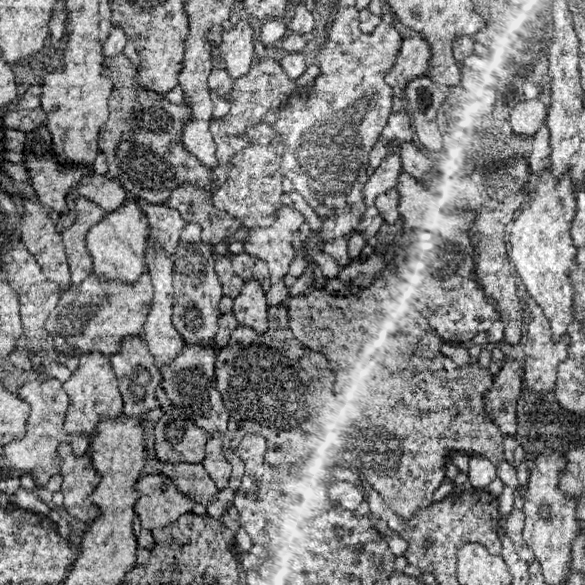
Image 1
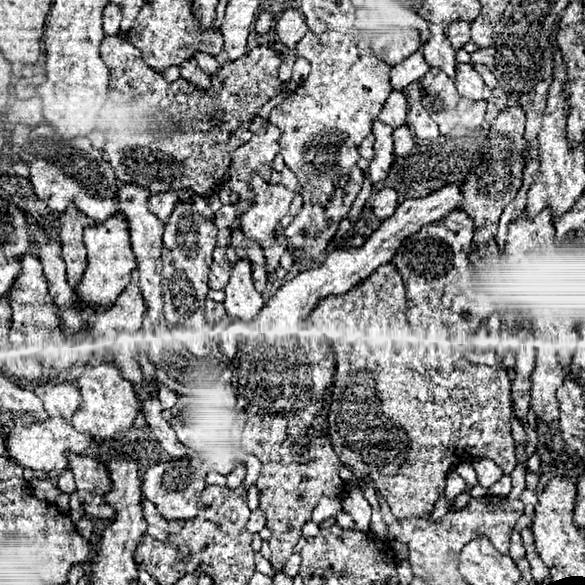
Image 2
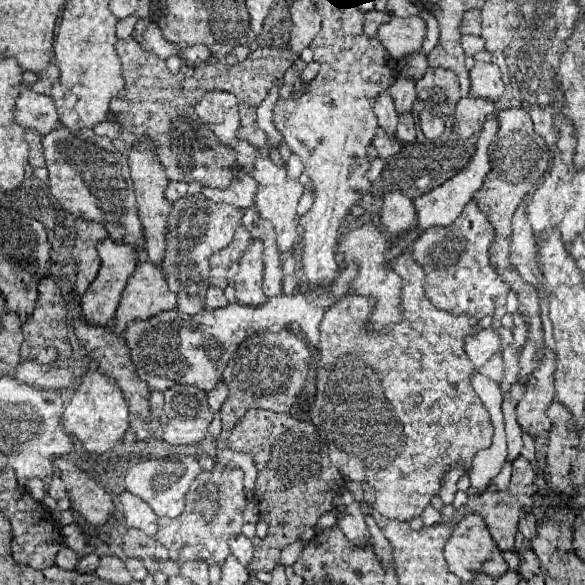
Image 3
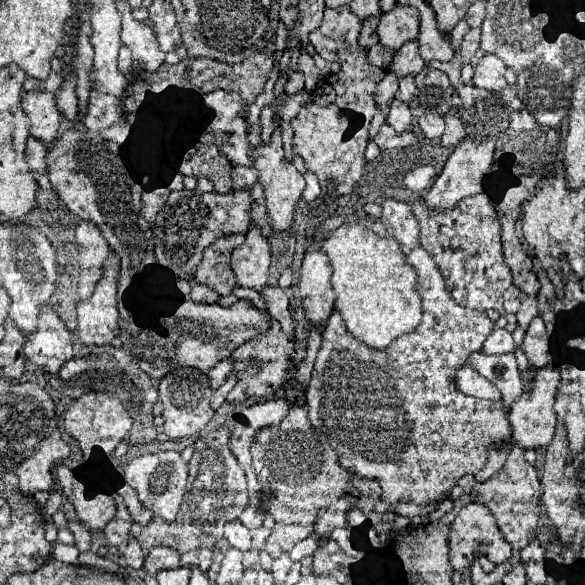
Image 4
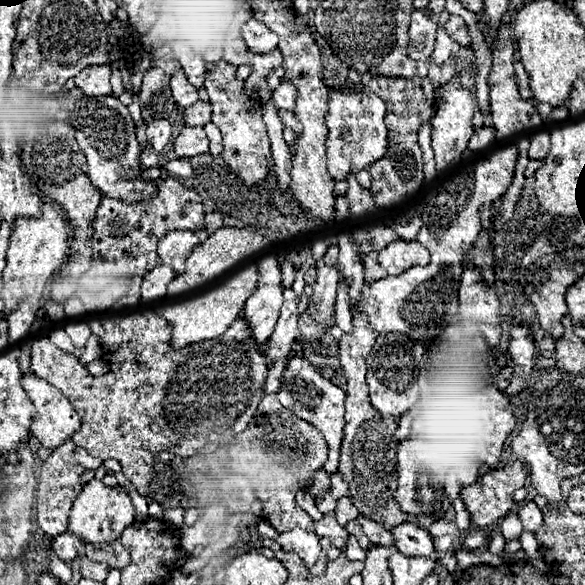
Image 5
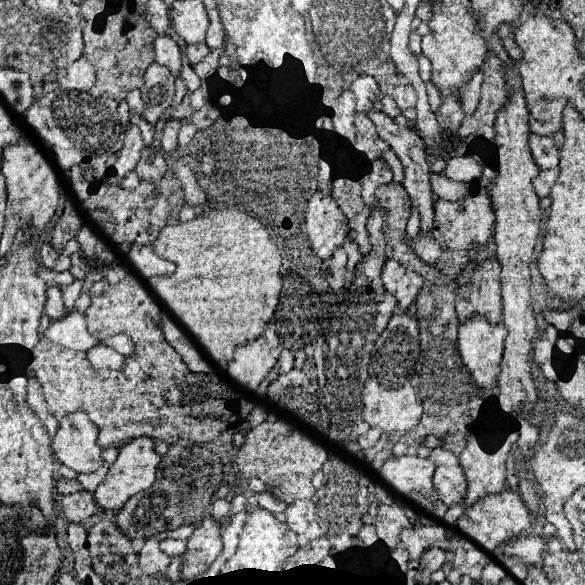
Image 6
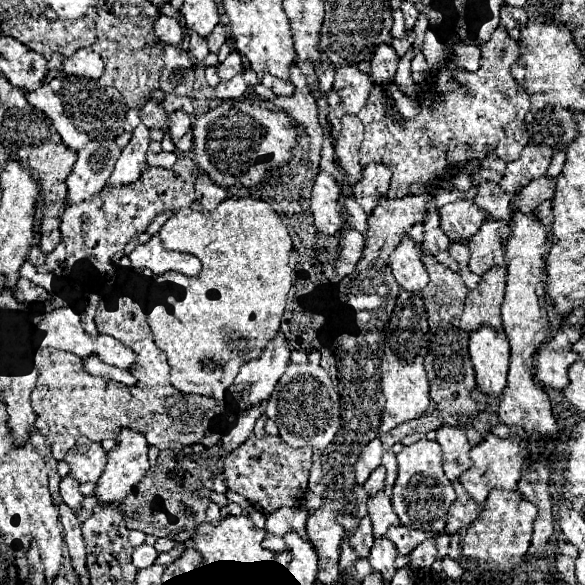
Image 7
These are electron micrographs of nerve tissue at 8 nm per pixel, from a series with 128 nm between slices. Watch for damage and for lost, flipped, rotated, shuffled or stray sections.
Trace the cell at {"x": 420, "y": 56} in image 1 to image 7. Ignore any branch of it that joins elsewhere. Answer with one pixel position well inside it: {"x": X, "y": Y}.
{"x": 199, "y": 12}

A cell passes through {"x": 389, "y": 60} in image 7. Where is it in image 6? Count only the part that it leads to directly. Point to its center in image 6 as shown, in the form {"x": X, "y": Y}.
{"x": 409, "y": 149}

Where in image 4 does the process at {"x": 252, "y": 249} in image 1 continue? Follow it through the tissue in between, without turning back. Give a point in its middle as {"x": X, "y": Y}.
{"x": 283, "y": 184}

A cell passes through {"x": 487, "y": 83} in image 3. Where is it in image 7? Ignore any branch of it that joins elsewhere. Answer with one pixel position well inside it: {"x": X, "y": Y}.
{"x": 85, "y": 63}

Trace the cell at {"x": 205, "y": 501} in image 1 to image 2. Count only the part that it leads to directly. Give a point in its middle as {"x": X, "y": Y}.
{"x": 167, "y": 438}

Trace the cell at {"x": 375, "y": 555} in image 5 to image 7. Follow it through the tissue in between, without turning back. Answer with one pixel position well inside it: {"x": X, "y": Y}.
{"x": 379, "y": 509}

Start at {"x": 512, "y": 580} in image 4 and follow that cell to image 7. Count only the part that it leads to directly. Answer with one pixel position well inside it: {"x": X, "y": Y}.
{"x": 68, "y": 490}

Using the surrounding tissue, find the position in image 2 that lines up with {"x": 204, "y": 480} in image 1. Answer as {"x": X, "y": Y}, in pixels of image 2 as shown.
{"x": 217, "y": 473}

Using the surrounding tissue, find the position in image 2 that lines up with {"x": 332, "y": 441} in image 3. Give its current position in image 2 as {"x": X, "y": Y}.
{"x": 342, "y": 441}

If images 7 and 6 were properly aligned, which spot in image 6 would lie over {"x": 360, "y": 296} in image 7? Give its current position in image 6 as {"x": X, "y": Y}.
{"x": 352, "y": 305}

